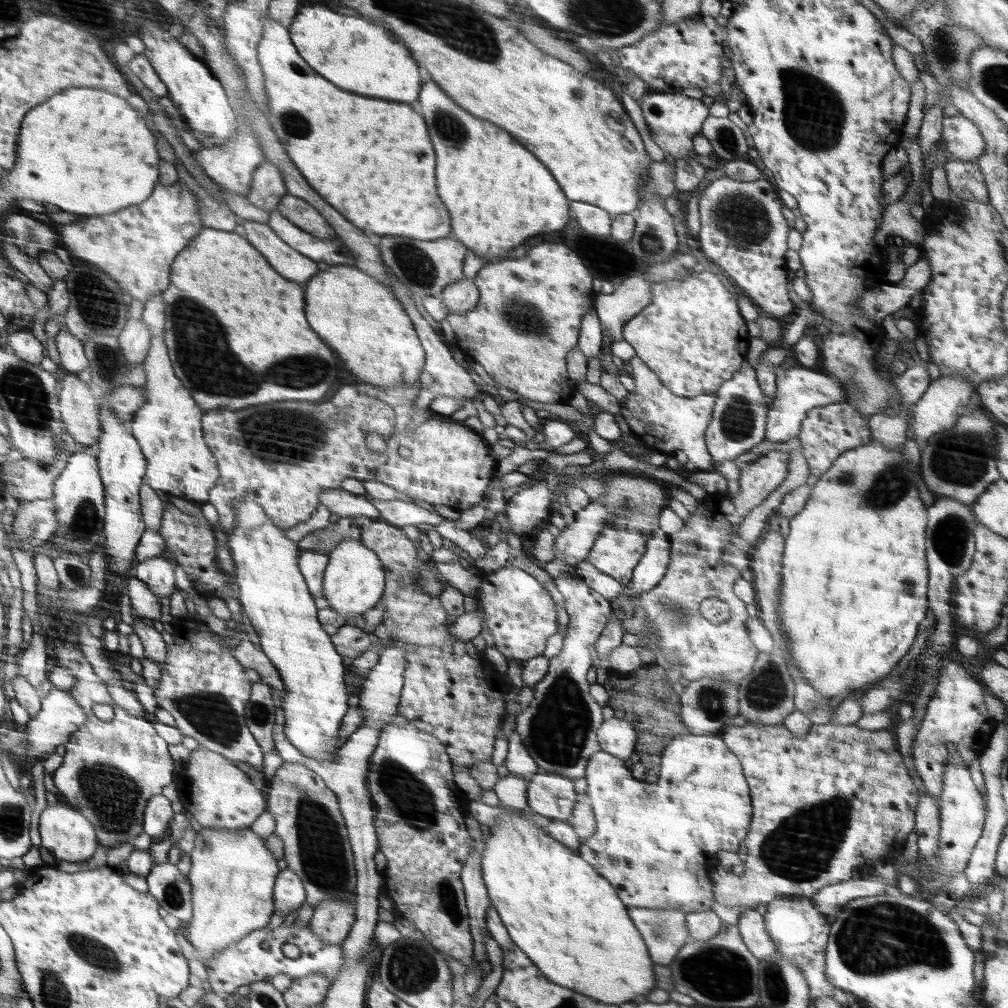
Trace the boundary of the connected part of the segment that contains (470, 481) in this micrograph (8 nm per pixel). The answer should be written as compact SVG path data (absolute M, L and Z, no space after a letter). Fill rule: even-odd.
M427 418L409 433L396 431L387 440L384 451L388 460L378 468L375 480L408 497L424 500L433 506L442 504L460 513L484 500L484 490L494 476L494 452L468 427L460 426L460 422Z

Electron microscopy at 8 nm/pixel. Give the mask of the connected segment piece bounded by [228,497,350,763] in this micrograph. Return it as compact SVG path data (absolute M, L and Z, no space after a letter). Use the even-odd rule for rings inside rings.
M244 497L240 499L236 504L236 521L237 523L234 525L232 532L230 532L228 545L231 548L231 552L234 557L234 572L235 574L235 588L239 594L240 604L243 606L243 612L248 615L250 619L250 623L252 623L252 627L255 629L256 634L259 636L260 644L262 647L262 652L272 661L272 664L275 666L276 670L279 672L279 677L283 682L285 688L285 698L282 699L283 709L285 714L285 727L284 732L286 738L292 743L292 746L295 746L302 754L309 756L310 758L314 758L318 762L323 763L331 763L336 757L337 752L340 751L340 746L337 745L338 742L338 728L340 728L340 724L342 719L348 714L348 698L350 697L349 692L347 691L345 685L345 676L344 672L346 672L346 668L344 668L344 660L340 658L341 653L337 651L335 648L335 644L332 641L332 636L327 633L324 629L324 626L320 625L320 622L316 620L316 612L318 612L318 608L314 606L314 599L312 598L312 594L308 592L308 588L306 588L306 582L304 582L304 576L300 572L300 567L298 566L298 547L296 546L296 542L292 542L292 540L288 540L286 536L284 536L284 532L280 530L280 526L275 525L273 520L270 520L270 517L263 511L261 505L259 505L254 499L250 497Z

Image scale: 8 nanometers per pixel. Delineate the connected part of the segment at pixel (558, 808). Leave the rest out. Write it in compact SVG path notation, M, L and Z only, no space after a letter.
M552 772L536 773L529 777L527 808L533 813L570 821L576 804L576 790L570 777Z

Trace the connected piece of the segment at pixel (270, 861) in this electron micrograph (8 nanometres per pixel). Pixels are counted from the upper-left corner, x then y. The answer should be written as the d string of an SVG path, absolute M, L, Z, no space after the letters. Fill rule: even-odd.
M202 829L196 837L196 849L190 854L193 860L190 872L194 888L194 916L190 922L180 925L182 937L190 942L196 950L191 959L200 961L206 966L208 959L214 959L218 953L239 942L254 930L267 926L270 916L276 911L273 892L280 874L278 861L266 847L264 840L254 834L251 829L230 831L228 829Z

